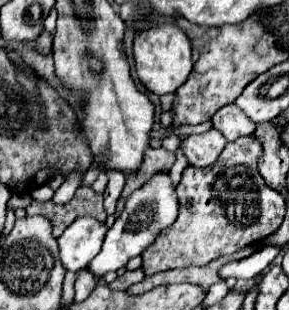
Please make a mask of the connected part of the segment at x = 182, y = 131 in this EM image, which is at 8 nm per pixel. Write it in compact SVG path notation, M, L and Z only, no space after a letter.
M209 119L209 121L199 123L199 125L181 125L181 127L177 127L171 135L183 135L183 137L187 137L187 135L191 135L191 133L203 133L203 131L209 131L211 127L213 127L213 121Z

